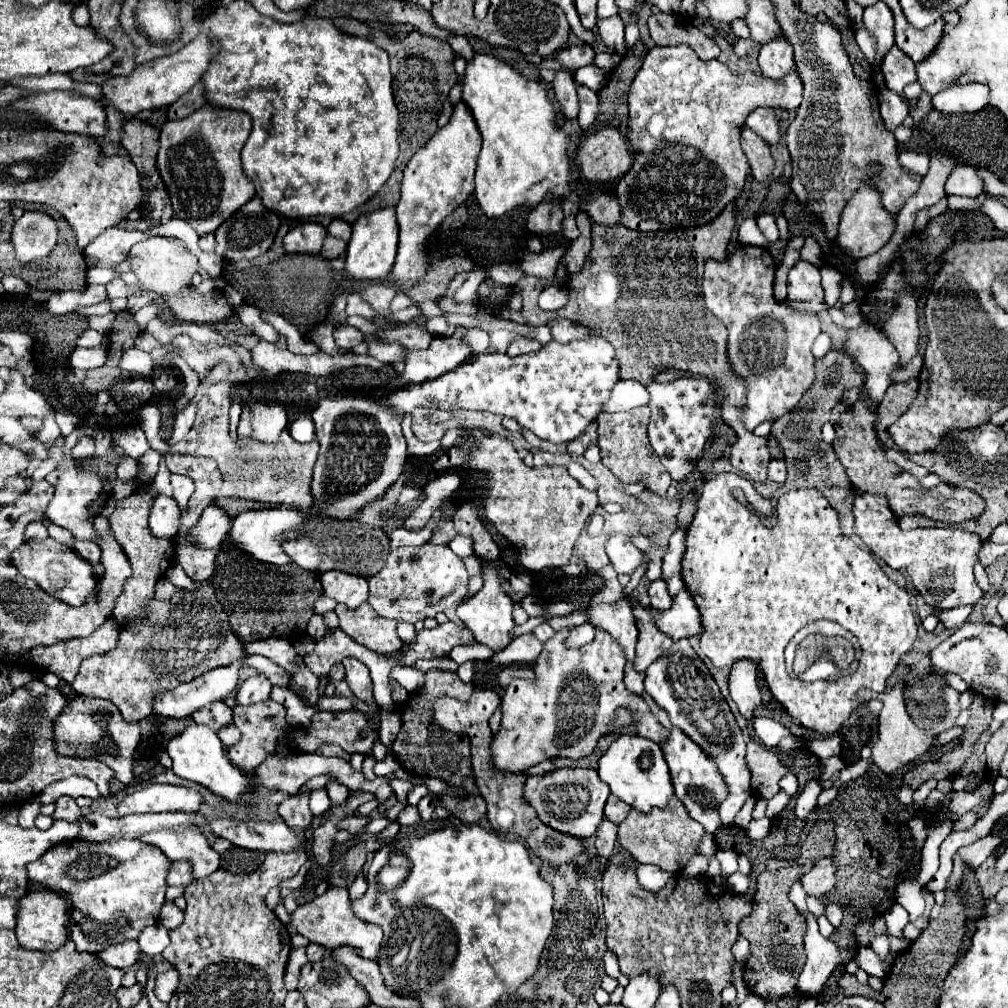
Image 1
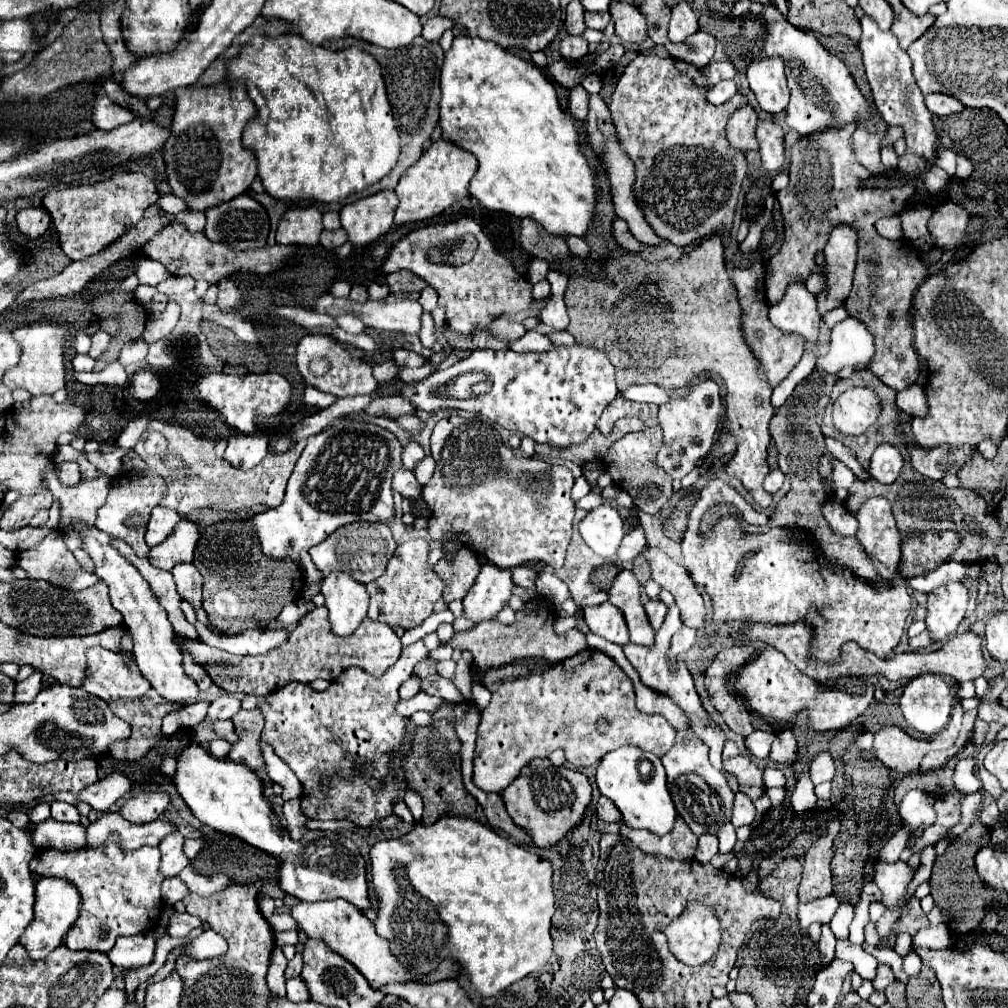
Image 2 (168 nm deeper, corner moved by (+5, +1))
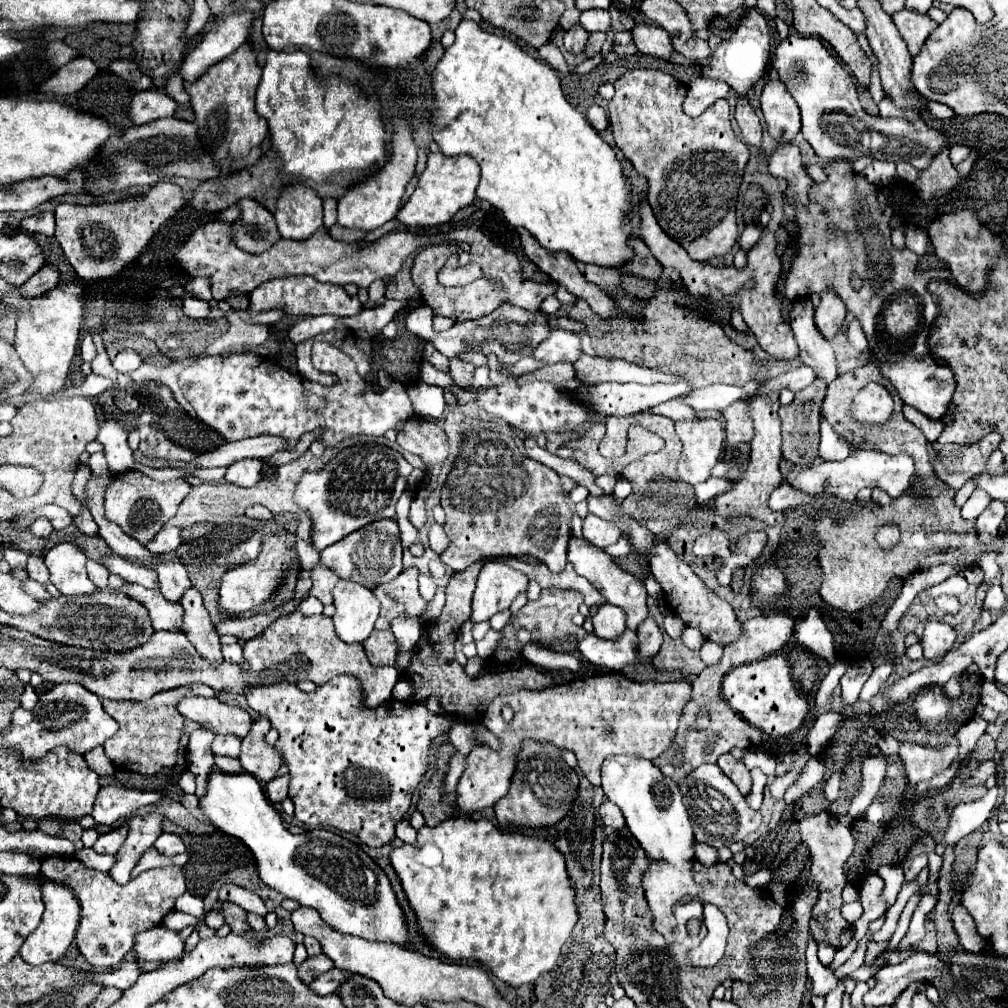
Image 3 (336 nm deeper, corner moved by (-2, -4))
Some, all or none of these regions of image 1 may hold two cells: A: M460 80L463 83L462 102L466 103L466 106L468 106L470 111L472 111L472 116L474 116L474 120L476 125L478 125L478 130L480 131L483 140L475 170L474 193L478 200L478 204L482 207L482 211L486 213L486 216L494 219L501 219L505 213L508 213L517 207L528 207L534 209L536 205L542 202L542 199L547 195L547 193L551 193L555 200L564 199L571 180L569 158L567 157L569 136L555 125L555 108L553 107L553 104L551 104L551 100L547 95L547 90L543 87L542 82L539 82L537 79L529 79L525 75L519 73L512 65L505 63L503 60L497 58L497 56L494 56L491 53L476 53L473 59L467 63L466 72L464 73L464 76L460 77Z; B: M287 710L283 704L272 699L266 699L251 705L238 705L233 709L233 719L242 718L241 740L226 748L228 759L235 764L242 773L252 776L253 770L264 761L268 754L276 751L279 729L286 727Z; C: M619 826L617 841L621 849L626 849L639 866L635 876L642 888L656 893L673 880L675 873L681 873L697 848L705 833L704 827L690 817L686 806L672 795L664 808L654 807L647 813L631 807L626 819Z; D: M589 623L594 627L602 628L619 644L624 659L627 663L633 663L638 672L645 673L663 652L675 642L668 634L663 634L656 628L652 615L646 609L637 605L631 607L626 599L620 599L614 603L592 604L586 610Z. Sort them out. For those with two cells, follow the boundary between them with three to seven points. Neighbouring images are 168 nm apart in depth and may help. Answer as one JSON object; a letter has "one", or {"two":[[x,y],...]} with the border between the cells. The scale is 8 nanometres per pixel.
{"A":"one","B":"one","C":{"two":[[639,865],[657,865],[674,873]]},"D":{"two":[[633,607],[632,612],[638,630],[633,663]]}}

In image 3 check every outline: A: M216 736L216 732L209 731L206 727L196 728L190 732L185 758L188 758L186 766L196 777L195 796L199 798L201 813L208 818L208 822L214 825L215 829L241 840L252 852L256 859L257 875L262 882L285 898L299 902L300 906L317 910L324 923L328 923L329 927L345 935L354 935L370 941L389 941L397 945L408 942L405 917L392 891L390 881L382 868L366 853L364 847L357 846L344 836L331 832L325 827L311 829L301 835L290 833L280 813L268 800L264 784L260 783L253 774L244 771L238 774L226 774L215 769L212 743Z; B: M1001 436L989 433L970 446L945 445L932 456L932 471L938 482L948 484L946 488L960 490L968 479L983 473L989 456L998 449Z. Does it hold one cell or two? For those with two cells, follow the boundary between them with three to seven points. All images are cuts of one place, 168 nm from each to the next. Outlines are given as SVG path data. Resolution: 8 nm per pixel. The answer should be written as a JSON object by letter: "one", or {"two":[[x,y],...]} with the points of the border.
{"A":{"two":[[214,769],[207,775],[204,793],[199,799]]},"B":"one"}

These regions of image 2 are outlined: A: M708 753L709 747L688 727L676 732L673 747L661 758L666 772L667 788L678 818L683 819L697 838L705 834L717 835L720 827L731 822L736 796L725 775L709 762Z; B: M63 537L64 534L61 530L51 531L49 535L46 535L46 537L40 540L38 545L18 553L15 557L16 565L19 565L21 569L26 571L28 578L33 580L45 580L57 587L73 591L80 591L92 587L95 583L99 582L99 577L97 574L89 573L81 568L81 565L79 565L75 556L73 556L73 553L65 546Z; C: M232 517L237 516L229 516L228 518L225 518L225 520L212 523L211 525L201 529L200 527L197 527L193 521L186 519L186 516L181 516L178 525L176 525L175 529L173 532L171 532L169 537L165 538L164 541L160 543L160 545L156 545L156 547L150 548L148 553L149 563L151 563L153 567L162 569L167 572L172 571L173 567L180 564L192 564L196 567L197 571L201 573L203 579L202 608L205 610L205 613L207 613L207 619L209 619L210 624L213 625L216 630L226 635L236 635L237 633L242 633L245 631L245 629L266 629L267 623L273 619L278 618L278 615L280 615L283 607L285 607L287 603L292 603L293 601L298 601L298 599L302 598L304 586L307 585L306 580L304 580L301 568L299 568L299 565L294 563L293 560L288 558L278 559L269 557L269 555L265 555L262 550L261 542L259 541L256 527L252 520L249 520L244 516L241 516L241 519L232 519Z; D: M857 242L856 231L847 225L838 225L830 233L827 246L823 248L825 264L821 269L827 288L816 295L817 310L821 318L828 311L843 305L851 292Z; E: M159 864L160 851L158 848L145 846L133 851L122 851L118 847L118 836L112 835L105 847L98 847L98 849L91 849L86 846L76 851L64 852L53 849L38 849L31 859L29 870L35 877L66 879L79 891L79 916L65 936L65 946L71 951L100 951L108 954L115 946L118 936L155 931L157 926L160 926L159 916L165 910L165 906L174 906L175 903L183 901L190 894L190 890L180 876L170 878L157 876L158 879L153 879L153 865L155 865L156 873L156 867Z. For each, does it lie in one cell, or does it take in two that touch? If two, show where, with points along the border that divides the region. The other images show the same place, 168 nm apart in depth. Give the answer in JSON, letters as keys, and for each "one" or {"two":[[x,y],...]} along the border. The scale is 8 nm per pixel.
{"A":"one","B":"one","C":{"two":[[201,529],[192,554],[192,563]]},"D":"one","E":{"two":[[164,878],[160,884],[160,893],[161,901],[165,905]]}}

